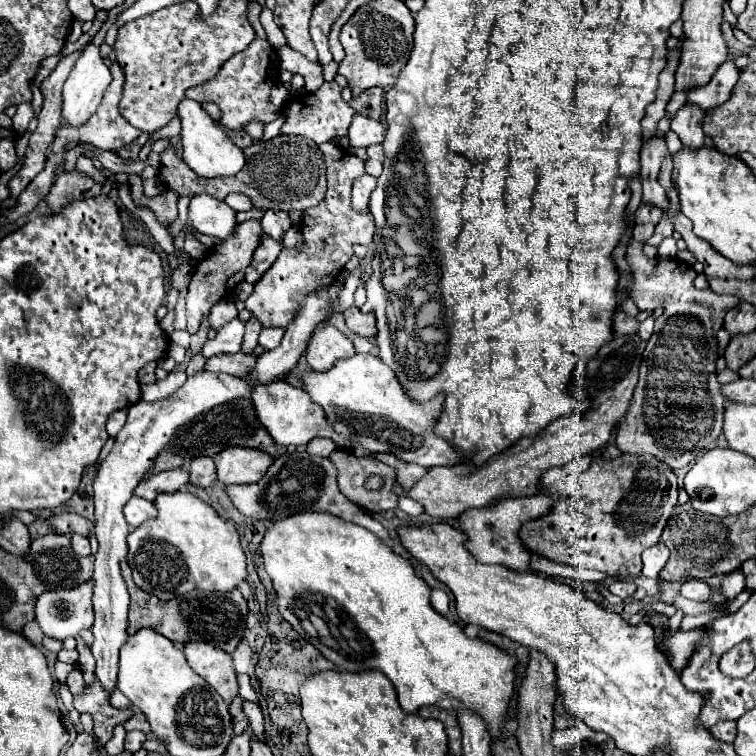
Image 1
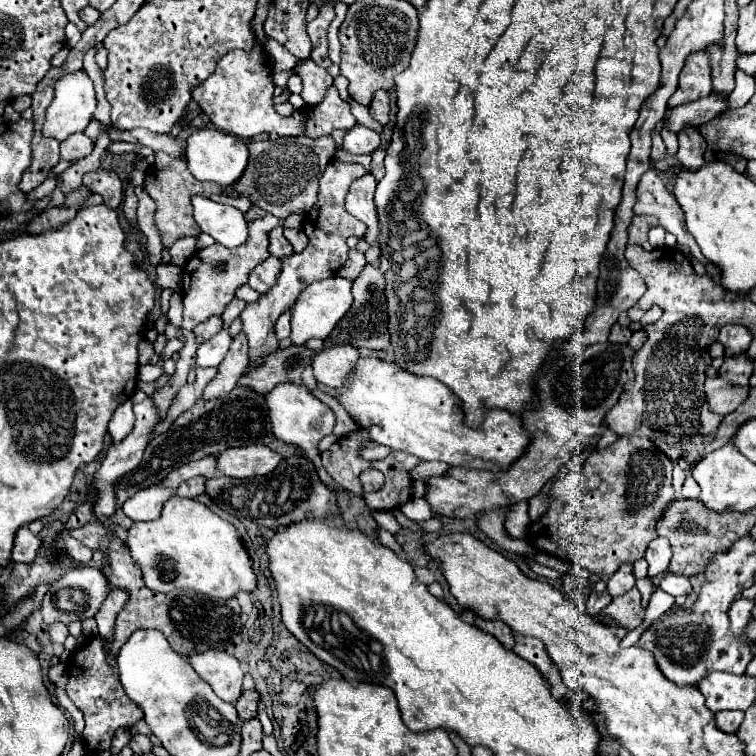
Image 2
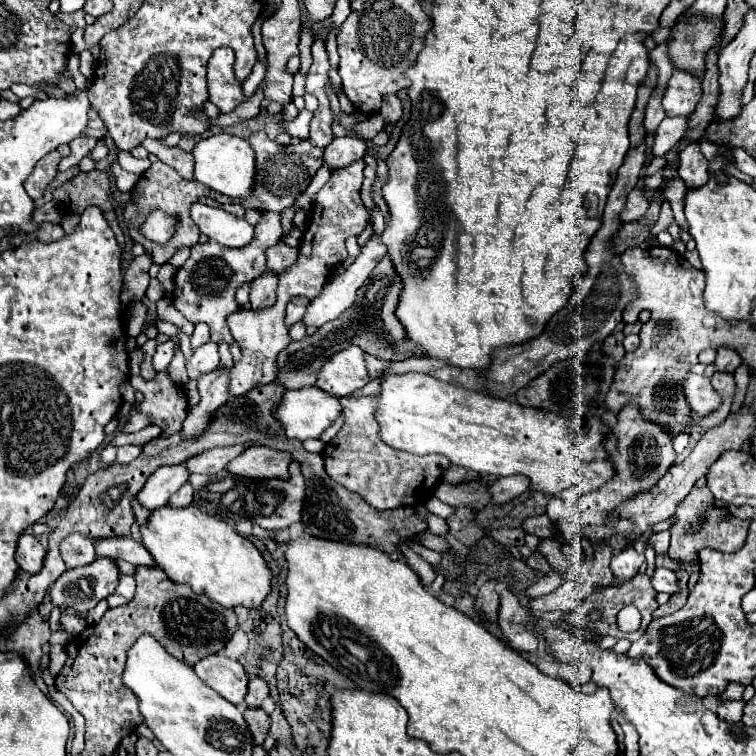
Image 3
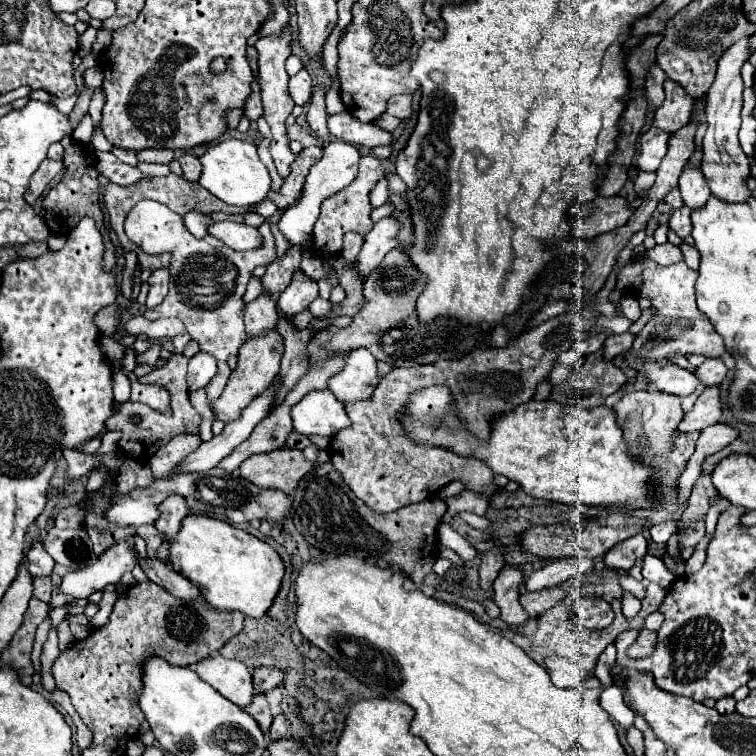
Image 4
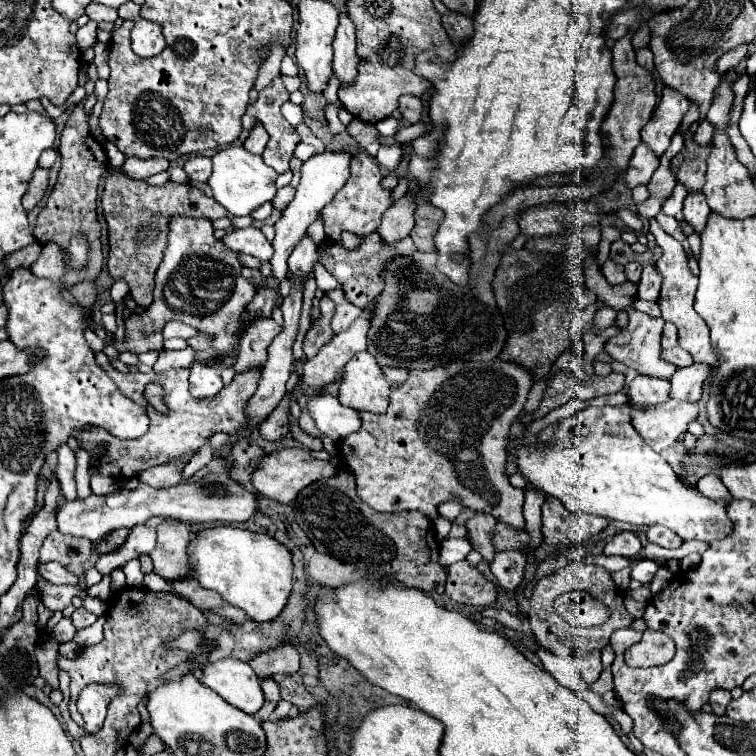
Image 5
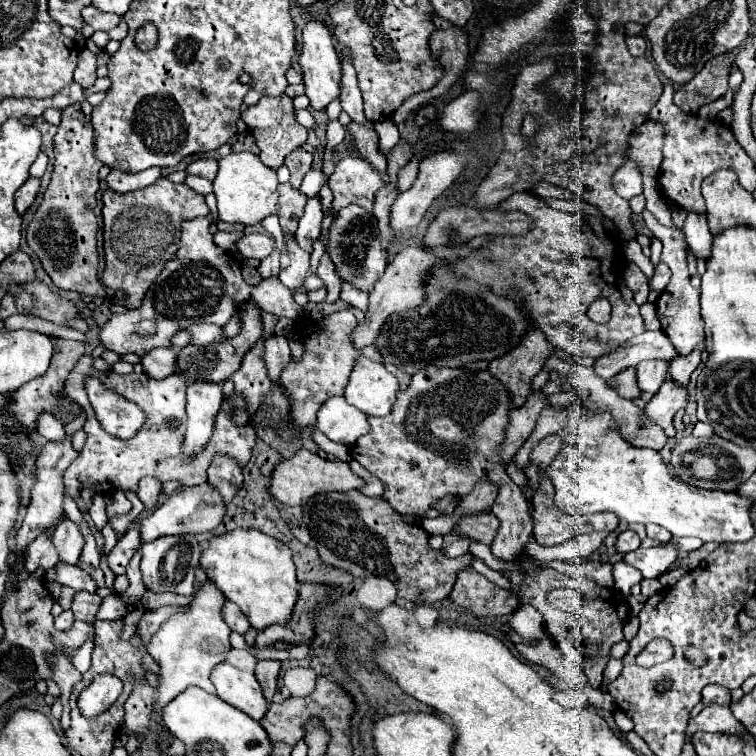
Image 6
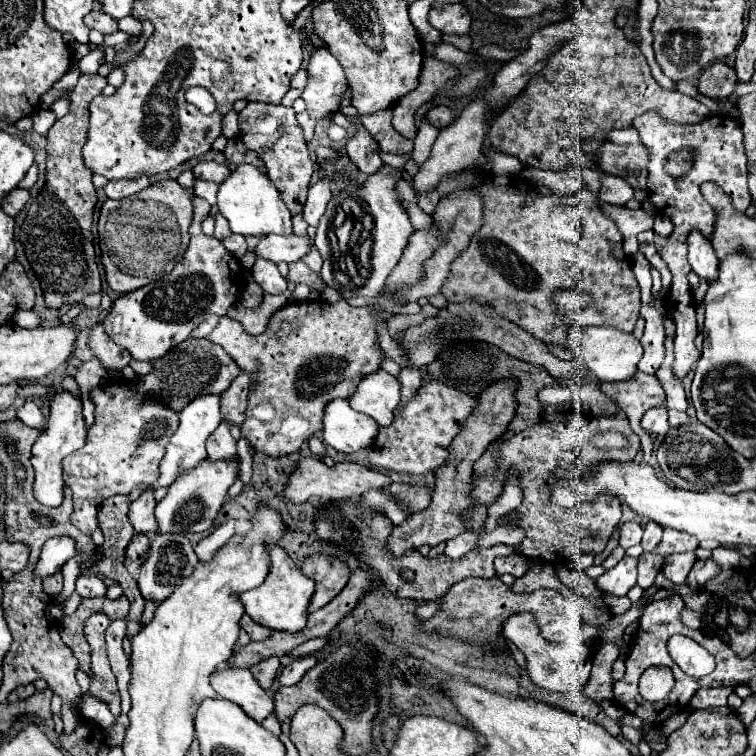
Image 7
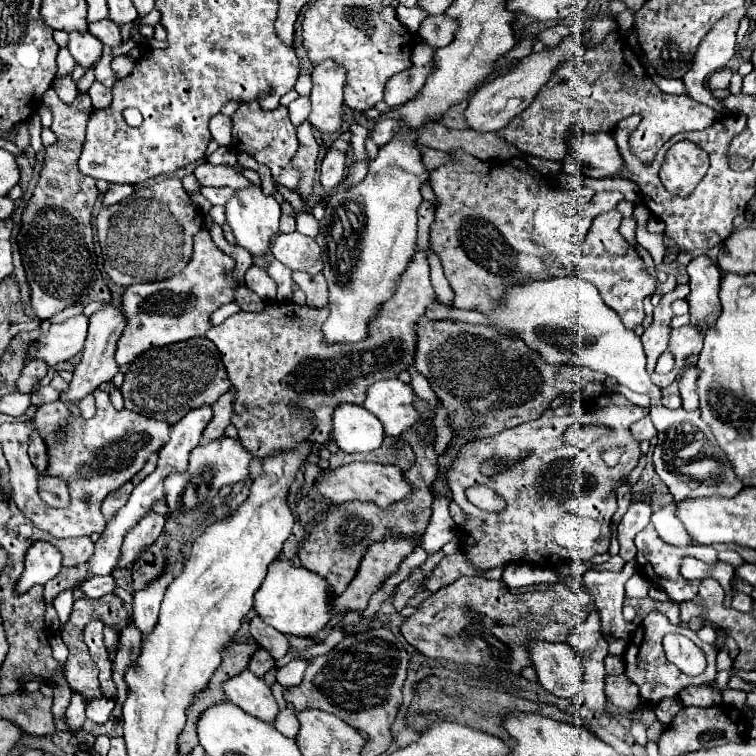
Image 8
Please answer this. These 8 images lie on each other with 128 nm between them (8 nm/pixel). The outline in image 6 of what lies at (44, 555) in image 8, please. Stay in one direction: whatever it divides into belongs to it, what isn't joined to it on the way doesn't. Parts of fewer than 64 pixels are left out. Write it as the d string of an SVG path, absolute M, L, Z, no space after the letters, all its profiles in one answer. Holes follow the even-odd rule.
M64 518L54 534L54 546L58 548L58 554L60 554L60 560L62 562L68 562L68 564L76 564L80 554L82 554L82 548L84 548L84 536L78 528L78 524L74 524L72 520Z

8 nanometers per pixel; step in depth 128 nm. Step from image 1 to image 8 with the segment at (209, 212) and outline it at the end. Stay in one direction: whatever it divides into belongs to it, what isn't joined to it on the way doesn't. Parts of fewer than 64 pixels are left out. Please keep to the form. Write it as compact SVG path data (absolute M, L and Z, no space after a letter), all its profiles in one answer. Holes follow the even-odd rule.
M300 232L278 234L270 246L270 252L290 270L304 270L310 274L318 274L324 268L320 246L316 244L314 238L304 236Z

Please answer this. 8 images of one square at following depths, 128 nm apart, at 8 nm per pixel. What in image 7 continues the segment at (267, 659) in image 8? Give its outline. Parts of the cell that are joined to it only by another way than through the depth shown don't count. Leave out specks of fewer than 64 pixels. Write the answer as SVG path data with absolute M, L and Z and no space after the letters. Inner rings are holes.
M272 656L272 658L266 658L266 660L260 662L260 664L254 664L254 666L250 668L250 672L254 674L254 678L260 682L260 686L262 686L264 690L270 690L272 682L274 682L274 678L276 678L278 668L280 668L280 660L278 660L276 656Z

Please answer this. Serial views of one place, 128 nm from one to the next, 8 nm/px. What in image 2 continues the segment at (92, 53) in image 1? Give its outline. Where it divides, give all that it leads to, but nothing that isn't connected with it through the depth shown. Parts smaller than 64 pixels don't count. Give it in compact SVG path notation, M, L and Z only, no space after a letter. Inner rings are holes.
M82 68L62 76L56 84L56 98L46 112L44 136L66 140L74 132L84 132L94 110L96 92L88 72Z

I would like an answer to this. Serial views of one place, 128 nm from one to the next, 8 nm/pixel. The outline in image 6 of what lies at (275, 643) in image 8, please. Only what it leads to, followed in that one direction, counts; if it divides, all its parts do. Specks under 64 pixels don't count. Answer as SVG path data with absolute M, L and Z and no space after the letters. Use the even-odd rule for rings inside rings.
M230 600L224 602L224 606L222 606L222 616L224 616L226 624L230 626L230 630L236 630L238 634L244 634L244 632L250 628L248 618L246 618L246 616L242 614L242 610L240 610L234 602L230 602Z

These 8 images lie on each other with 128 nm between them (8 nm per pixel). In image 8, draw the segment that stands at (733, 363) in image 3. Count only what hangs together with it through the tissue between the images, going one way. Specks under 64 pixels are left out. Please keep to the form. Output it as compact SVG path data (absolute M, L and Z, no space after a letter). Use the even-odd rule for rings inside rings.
M644 416L642 420L634 422L630 430L632 430L632 434L638 434L638 440L640 440L640 442L642 442L642 440L652 440L652 438L658 436L658 430L654 428L650 416Z

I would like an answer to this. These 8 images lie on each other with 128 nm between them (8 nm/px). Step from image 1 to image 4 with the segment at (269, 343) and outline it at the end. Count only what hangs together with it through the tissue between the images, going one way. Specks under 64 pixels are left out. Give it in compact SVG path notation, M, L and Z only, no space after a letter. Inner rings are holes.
M298 270L290 282L290 286L280 294L278 298L278 308L288 314L288 316L296 316L300 312L304 312L312 300L318 298L318 284L314 280L308 280L306 276L302 276L302 272Z

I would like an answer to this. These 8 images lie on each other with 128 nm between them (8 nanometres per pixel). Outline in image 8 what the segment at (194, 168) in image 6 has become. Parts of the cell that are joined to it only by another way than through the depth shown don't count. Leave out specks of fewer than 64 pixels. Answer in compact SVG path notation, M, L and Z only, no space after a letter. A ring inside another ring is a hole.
M202 162L196 166L194 176L198 178L198 182L202 186L230 186L234 190L238 188L246 188L250 182L236 172L230 166L212 166L210 162Z

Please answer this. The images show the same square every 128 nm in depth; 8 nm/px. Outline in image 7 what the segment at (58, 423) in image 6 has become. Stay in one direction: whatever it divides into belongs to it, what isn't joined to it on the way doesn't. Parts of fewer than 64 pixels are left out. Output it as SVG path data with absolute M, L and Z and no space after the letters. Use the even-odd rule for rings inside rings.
M26 402L26 404L18 410L18 418L20 418L26 426L30 426L30 428L34 428L34 430L38 430L38 432L44 432L44 414L42 414L42 410L40 410L38 404Z

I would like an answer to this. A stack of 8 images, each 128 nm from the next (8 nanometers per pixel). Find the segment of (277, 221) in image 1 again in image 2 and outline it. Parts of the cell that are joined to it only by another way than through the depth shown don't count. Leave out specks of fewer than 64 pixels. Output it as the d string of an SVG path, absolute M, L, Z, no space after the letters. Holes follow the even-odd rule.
M276 228L276 230L270 232L270 252L272 252L274 256L278 256L280 260L292 254L292 246L290 246L290 242L284 238L282 230L284 230L284 228Z

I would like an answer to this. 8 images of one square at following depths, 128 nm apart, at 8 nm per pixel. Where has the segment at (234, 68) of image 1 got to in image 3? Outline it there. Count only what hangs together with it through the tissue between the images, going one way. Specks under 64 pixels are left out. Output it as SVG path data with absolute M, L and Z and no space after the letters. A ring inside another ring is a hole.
M218 48L208 62L208 100L218 106L220 114L236 110L246 100L242 82L234 76L232 48ZM302 110L302 114L298 114L294 120L286 120L284 114L274 114L276 120L280 122L280 126L284 128L284 132L294 138L294 140L304 140L310 136L310 120L312 120L312 112L310 110Z

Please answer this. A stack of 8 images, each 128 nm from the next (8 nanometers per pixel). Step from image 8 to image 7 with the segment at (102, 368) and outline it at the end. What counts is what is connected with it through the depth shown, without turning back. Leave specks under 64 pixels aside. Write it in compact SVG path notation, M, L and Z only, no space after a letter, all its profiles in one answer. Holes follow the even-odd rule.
M102 322L94 326L88 346L90 346L90 350L94 352L94 356L104 362L104 366L106 366L108 370L112 370L112 368L124 368L124 366L128 366L130 360L132 360L130 352L126 352L124 348L116 346L116 344L106 336ZM58 392L52 400L50 406L50 418L48 418L48 430L44 434L38 436L38 440L32 446L32 466L34 466L34 484L32 484L32 492L34 498L48 508L54 508L58 504L62 504L64 498L64 480L62 480L62 460L80 450L84 446L86 440L86 428L84 428L84 416L82 416L82 402L78 398L74 398L70 392Z

